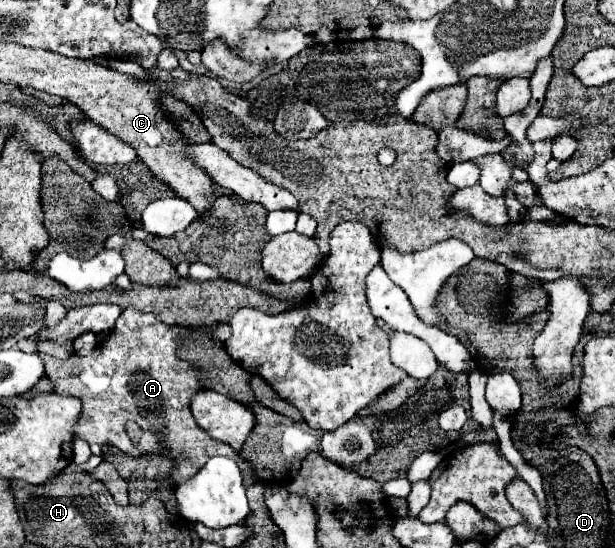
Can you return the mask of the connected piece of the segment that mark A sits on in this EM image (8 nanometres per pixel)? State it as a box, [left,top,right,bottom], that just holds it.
[41,308,259,488]

